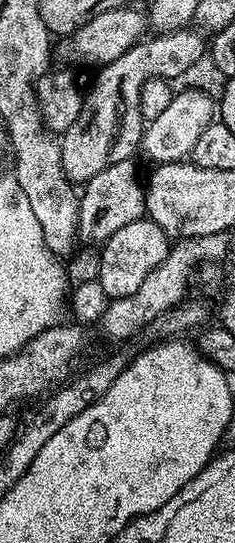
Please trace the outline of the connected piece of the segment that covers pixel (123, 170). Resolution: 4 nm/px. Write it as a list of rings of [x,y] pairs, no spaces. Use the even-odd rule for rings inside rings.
[[[132,159],[118,161],[118,165],[110,165],[110,169],[102,169],[102,173],[94,173],[82,185],[78,198],[78,229],[76,230],[81,244],[103,245],[118,229],[130,225],[130,221],[145,218],[144,193],[145,184],[142,175],[136,172]]]

